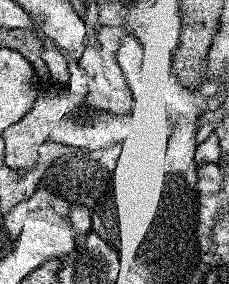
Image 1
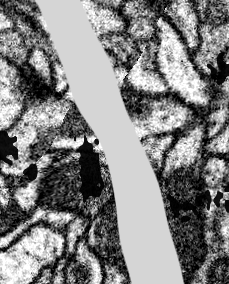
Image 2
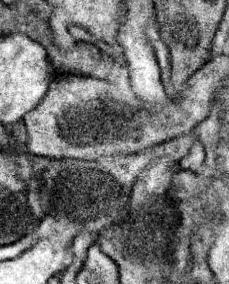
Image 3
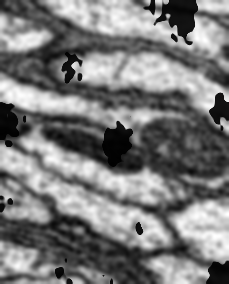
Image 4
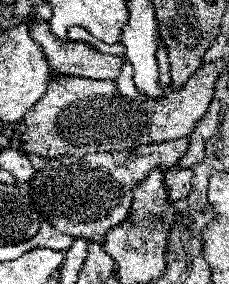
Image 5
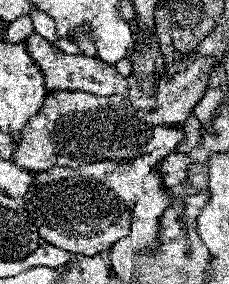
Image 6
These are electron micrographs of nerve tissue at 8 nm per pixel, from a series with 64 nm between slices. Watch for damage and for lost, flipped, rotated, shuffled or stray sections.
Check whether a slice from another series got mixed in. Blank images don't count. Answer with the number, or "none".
4

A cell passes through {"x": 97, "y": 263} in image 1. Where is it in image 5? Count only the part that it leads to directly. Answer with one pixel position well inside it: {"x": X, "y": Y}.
{"x": 99, "y": 266}

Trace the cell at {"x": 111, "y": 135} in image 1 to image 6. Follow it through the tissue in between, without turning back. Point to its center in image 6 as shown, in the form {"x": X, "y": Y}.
{"x": 74, "y": 128}

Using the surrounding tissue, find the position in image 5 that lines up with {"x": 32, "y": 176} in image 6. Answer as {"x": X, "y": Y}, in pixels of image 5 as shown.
{"x": 33, "y": 162}

